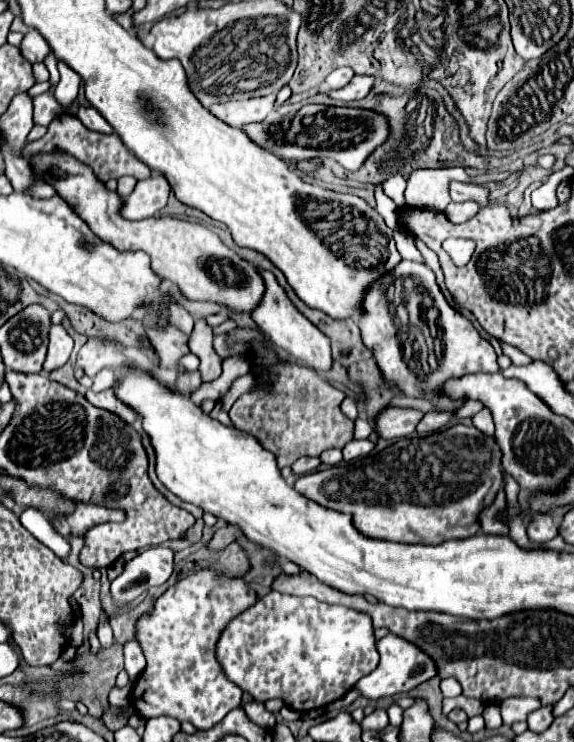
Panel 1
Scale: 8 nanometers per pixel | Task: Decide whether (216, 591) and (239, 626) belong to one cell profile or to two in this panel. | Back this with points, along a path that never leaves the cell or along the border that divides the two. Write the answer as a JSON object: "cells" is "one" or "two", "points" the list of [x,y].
{"cells":"two","points":[[243,692],[239,686],[234,685],[224,675],[215,656],[215,644],[221,630],[224,630],[224,627],[234,617],[243,613],[259,599]]}

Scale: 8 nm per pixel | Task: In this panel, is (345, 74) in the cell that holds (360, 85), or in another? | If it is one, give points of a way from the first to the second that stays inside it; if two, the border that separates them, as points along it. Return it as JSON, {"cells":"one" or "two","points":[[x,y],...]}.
{"cells":"two","points":[[325,89],[338,90],[342,87],[348,86],[348,83],[350,83],[350,81],[355,77],[355,75]]}

